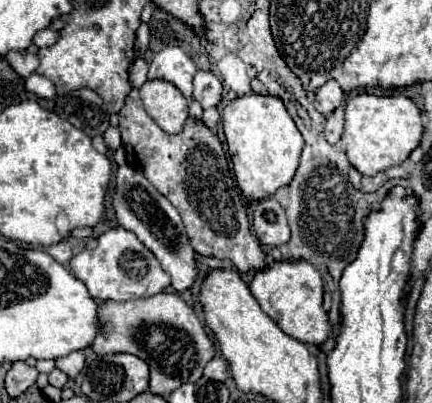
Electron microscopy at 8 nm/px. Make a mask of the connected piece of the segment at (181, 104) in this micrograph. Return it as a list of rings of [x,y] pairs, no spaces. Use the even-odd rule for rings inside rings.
[[[153,79],[139,87],[139,95],[149,117],[167,133],[179,133],[189,117],[189,103],[169,81]]]

